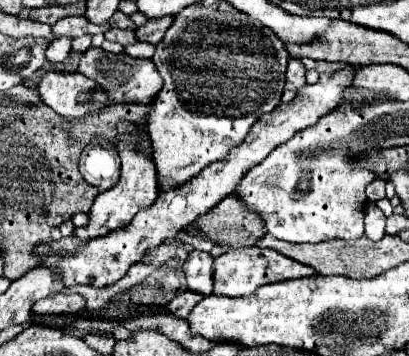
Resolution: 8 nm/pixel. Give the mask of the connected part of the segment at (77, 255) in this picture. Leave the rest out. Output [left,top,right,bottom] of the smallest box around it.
[36,65,358,287]

